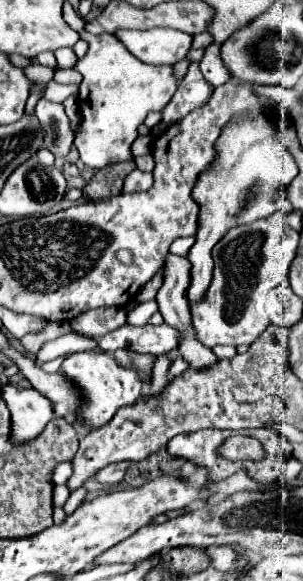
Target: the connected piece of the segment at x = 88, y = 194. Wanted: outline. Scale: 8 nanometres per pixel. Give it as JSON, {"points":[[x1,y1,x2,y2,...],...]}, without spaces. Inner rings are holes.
{"points":[[133,161,109,165,105,169,99,169,93,179,83,187,83,197,87,201,105,201,109,197,115,197,123,193,121,185,125,181,125,175,135,169]]}

